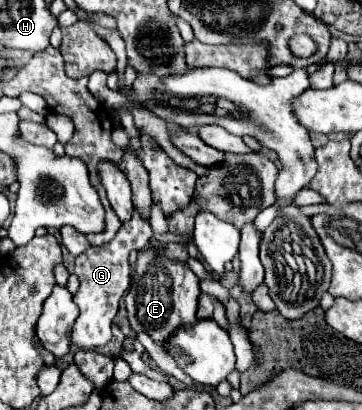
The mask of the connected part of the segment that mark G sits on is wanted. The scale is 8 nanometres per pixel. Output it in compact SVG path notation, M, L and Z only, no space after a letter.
M132 212L132 218L120 226L118 234L110 242L106 242L102 246L92 246L76 258L76 276L80 280L80 288L74 294L74 302L78 304L80 314L70 332L72 344L76 348L96 350L96 348L106 346L112 340L112 320L118 312L118 302L120 302L122 294L130 286L128 254L132 250L142 250L152 234L154 232L150 228L150 222L142 220L142 216L138 216L138 212Z

